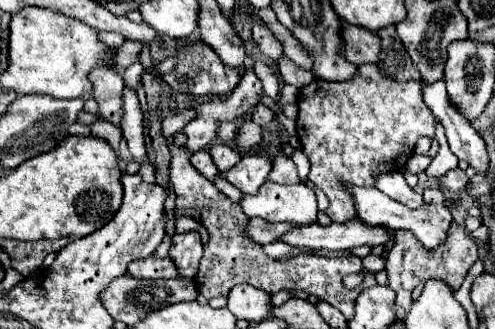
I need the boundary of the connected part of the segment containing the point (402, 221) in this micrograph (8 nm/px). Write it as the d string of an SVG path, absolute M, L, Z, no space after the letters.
M352 188L352 196L356 200L356 208L358 208L358 218L366 220L368 224L374 226L388 226L392 230L412 230L414 236L424 244L424 248L434 250L438 246L442 246L448 238L448 228L452 226L452 216L448 212L448 208L444 208L444 204L424 204L422 208L410 210L408 206L388 198L384 192L380 192L378 188Z

